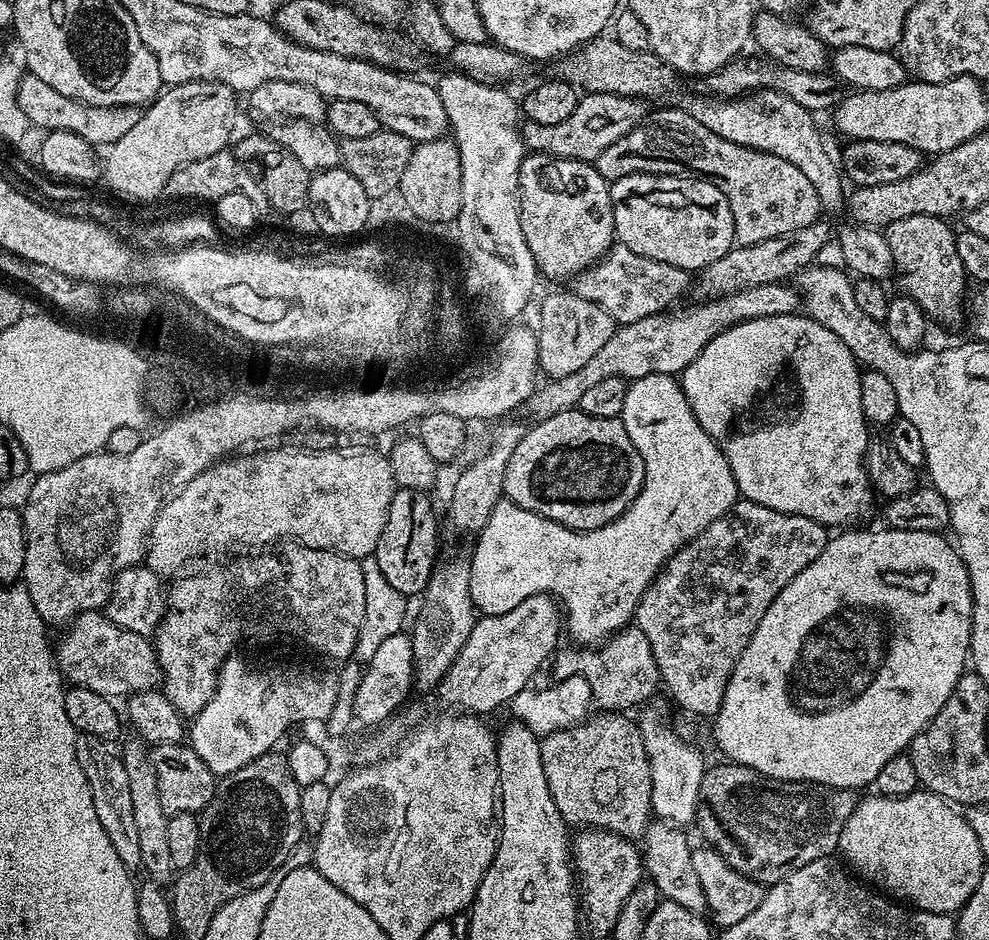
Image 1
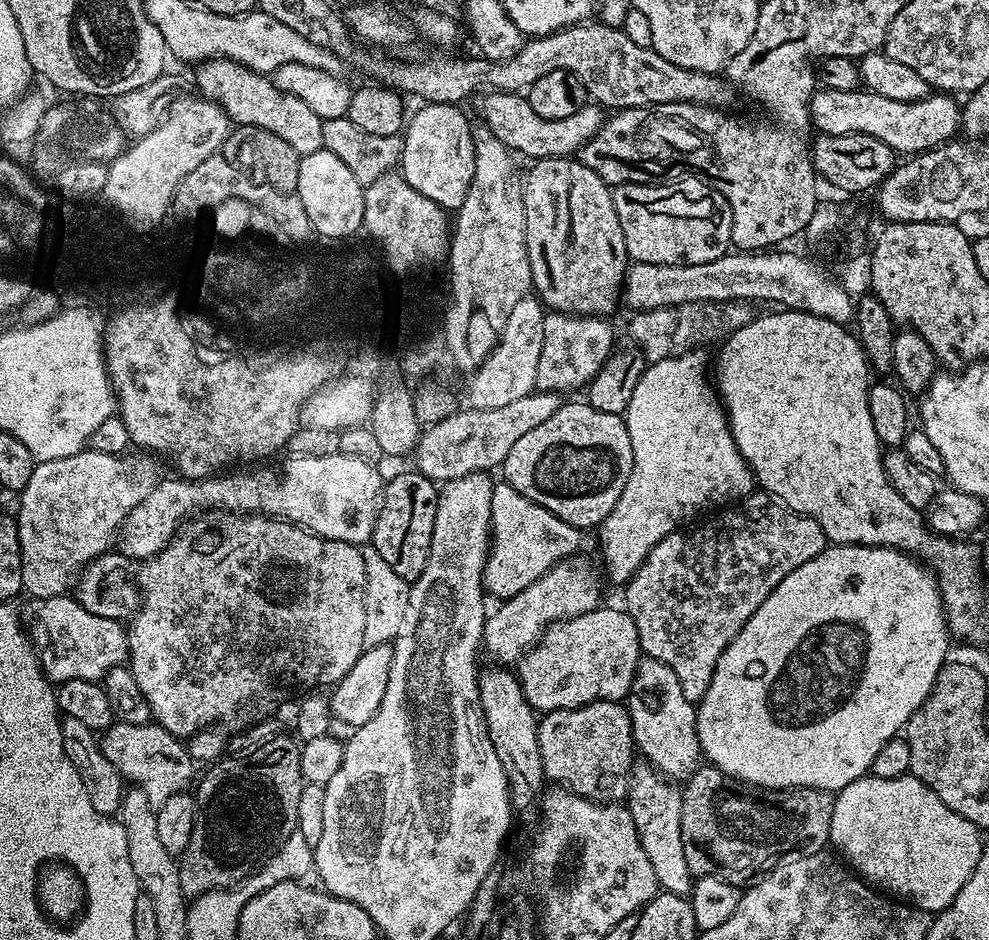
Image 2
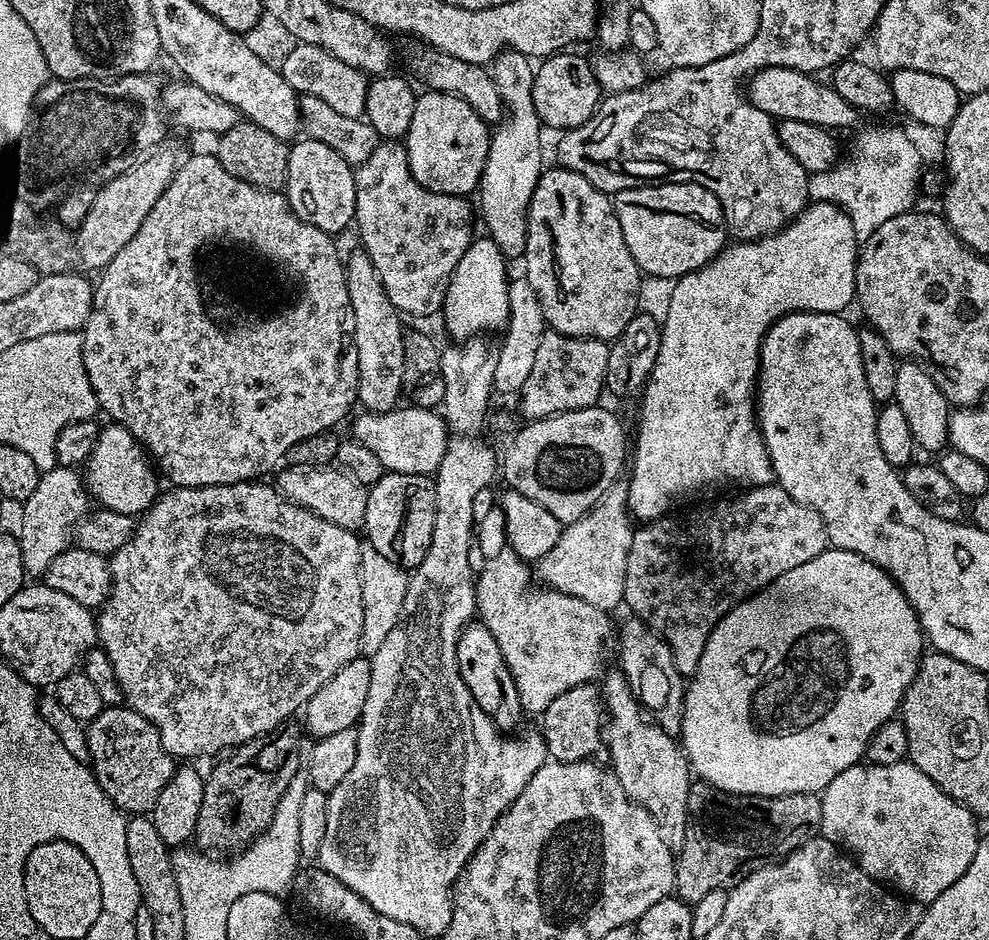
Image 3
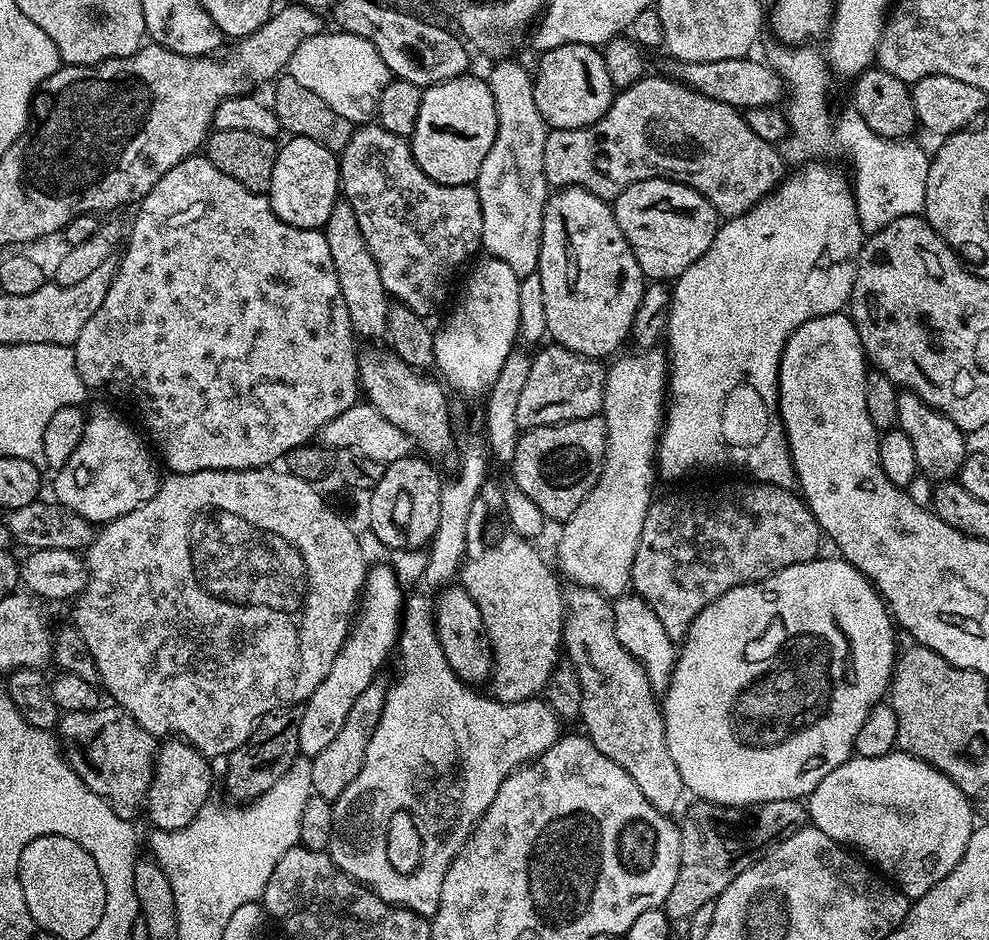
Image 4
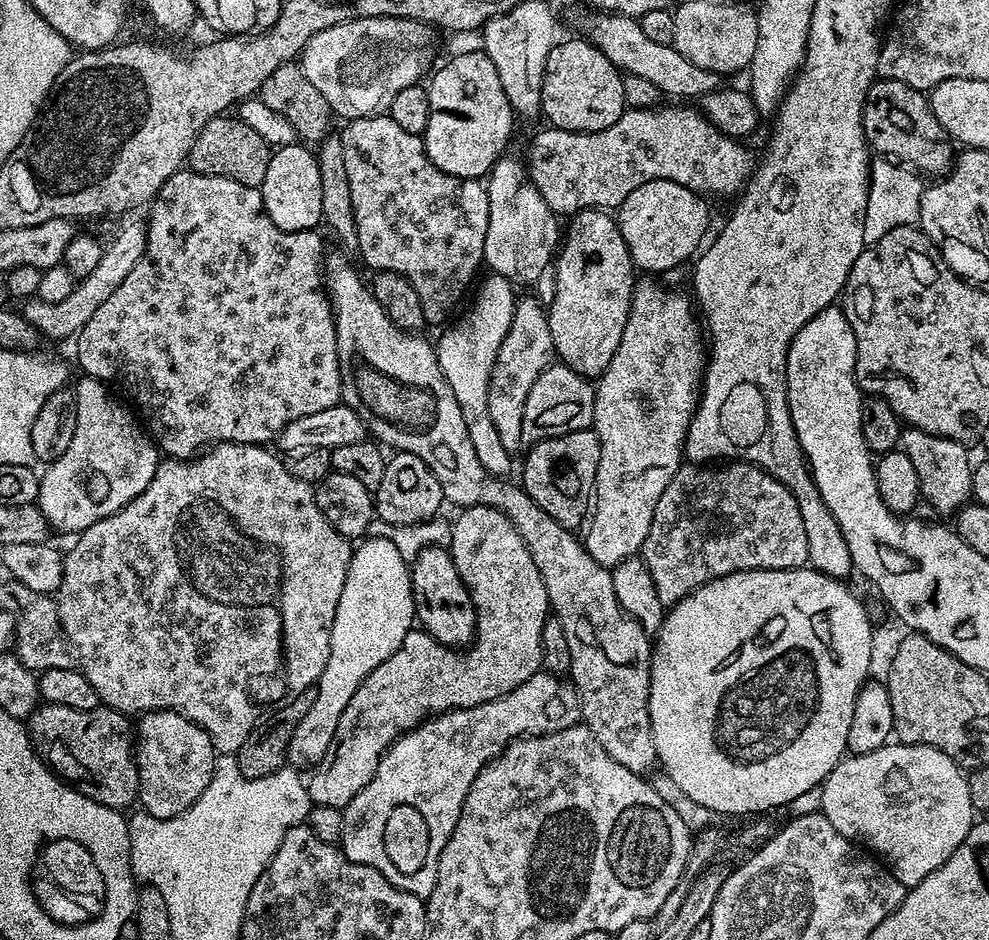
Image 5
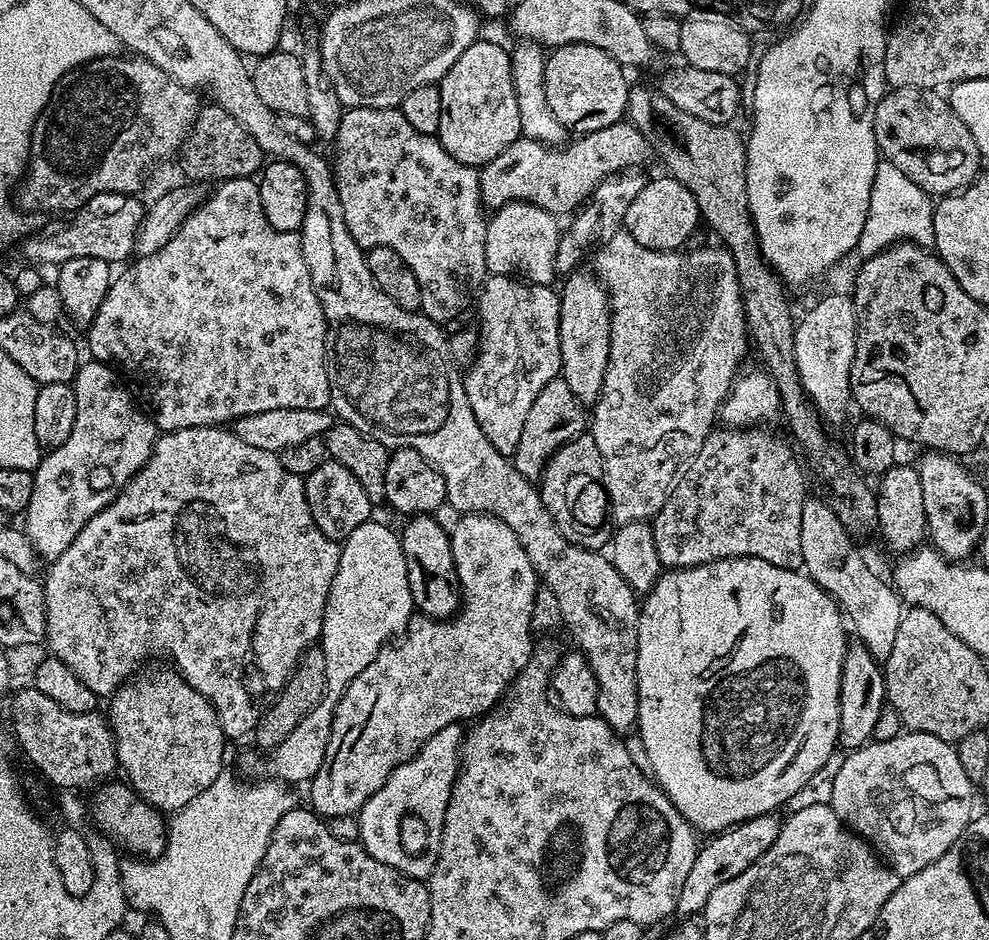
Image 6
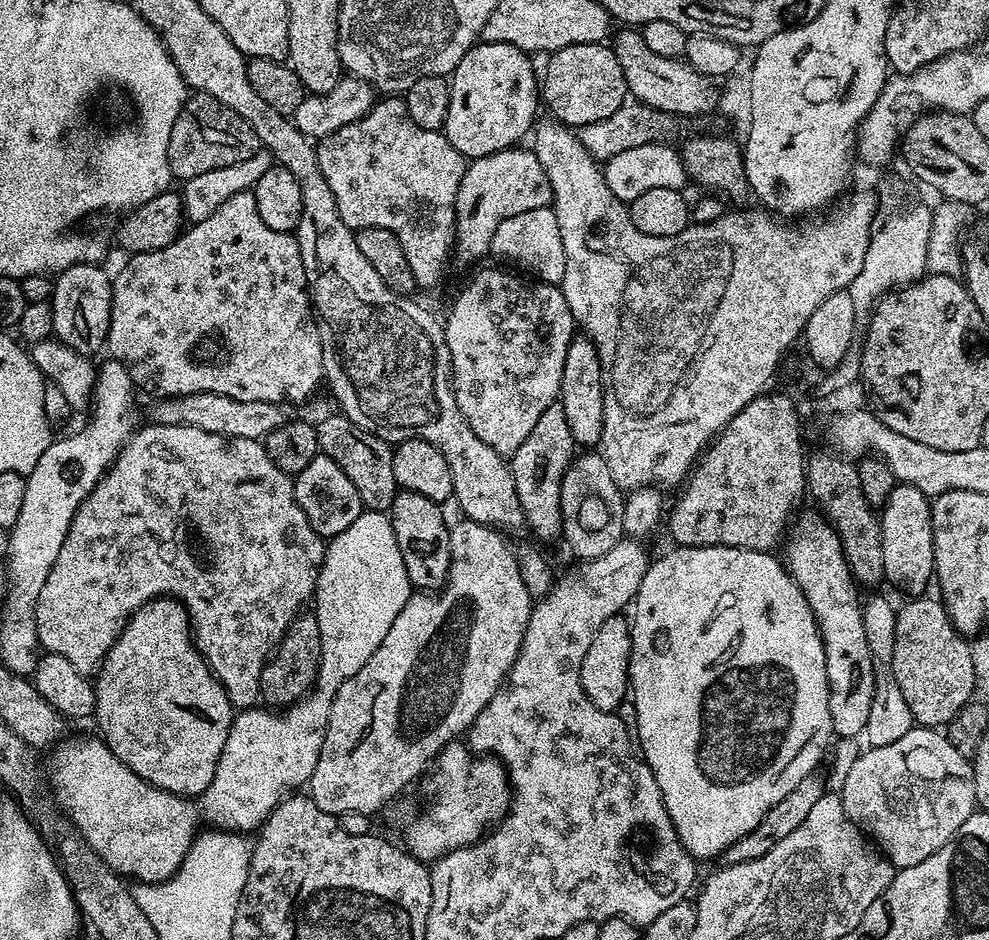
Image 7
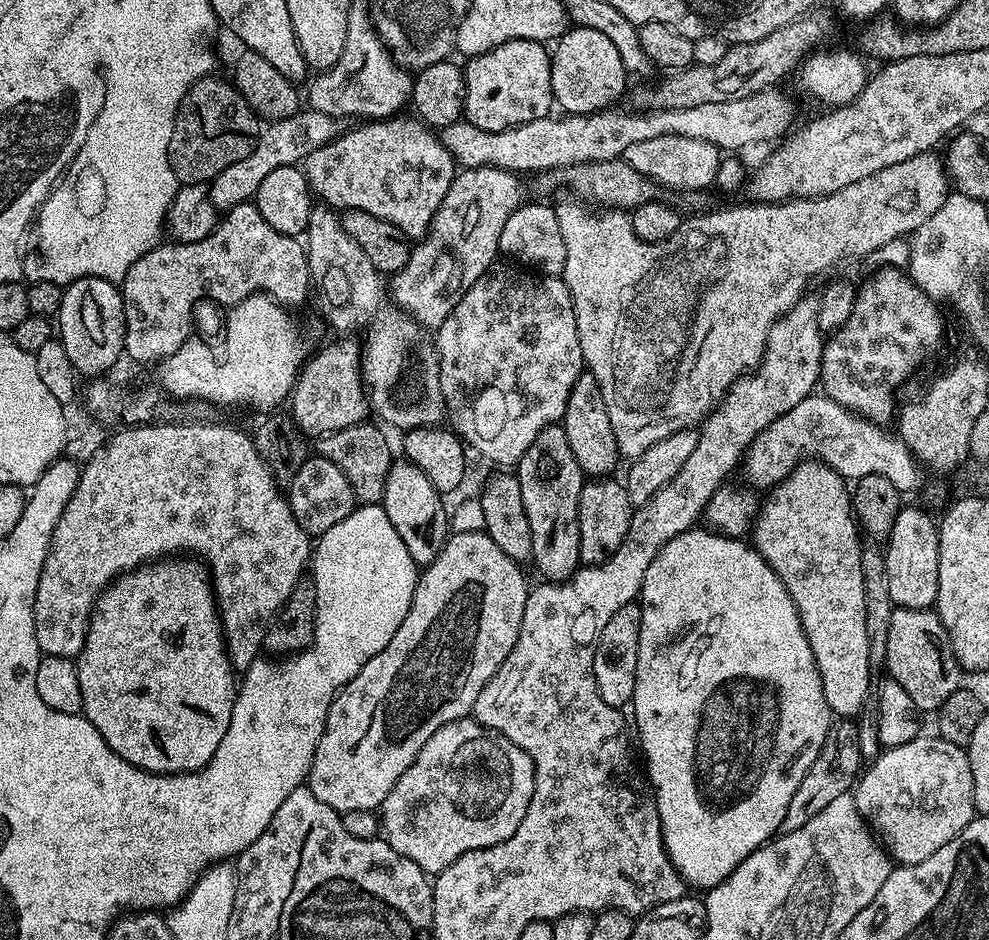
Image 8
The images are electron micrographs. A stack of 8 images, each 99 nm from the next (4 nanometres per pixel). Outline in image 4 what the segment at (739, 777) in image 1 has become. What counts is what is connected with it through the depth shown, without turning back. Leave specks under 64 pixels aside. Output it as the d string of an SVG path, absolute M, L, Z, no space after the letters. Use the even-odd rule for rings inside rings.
M803 799L775 800L757 804L715 804L709 800L696 800L688 808L684 821L679 821L680 865L678 878L662 906L668 919L686 922L694 910L711 904L722 890L738 878L752 864L757 854L802 830L809 823L808 809ZM764 848L764 849L763 849ZM756 852L756 853L755 853Z

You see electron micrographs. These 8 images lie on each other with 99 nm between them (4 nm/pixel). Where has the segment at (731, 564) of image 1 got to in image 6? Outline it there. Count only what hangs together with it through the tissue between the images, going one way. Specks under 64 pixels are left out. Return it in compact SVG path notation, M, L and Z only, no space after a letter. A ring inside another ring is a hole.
M720 426L717 427L711 434L706 438L706 442L702 442L702 446L699 450L694 453L693 456L683 465L682 471L677 475L672 488L668 491L668 497L666 498L666 502L662 502L662 506L658 510L658 514L652 517L650 523L652 526L652 533L654 534L654 550L658 550L658 558L660 559L661 565L665 569L671 570L674 568L693 568L694 566L702 566L703 564L709 564L710 562L714 562L715 560L721 560L722 558L738 558L739 556L749 556L750 558L762 558L766 562L770 562L774 566L782 566L783 568L794 568L799 569L802 565L802 506L804 505L804 501L806 497L809 495L808 488L804 485L804 472L805 469L802 467L800 469L800 464L796 461L797 453L794 451L793 445L789 443L787 444L784 440L779 440L778 437L775 436L772 432L763 432L763 427L760 426Z

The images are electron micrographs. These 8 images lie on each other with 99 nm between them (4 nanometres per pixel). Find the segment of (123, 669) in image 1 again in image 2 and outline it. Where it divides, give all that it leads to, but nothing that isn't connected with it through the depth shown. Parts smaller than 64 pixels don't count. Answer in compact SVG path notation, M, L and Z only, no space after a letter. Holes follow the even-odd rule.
M68 594L27 602L22 608L22 623L40 658L40 669L57 685L74 678L103 681L106 673L127 661L128 633L121 621L90 614Z

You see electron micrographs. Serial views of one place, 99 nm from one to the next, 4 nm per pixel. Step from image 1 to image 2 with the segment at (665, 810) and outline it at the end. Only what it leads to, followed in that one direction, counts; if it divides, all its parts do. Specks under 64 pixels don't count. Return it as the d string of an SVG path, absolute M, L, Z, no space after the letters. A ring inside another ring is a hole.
M644 656L636 668L632 690L626 697L632 738L645 761L661 776L672 782L683 782L701 767L702 753L696 733L696 704L682 694L674 670L654 658Z

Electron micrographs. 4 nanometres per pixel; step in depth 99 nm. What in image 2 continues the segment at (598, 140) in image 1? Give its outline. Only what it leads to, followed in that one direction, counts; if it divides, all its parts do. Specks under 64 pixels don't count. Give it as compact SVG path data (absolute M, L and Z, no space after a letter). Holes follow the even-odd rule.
M485 91L483 94L477 95L475 100L476 108L480 111L481 118L484 119L481 120L483 127L490 129L498 141L504 143L513 153L521 152L522 155L529 156L529 161L532 162L555 156L575 157L580 148L586 146L586 142L590 142L590 138L594 138L594 134L598 134L598 130L606 119L605 109L595 102L585 102L577 112L569 114L567 118L541 118L539 114L534 114L534 110L530 110L527 95L518 92Z

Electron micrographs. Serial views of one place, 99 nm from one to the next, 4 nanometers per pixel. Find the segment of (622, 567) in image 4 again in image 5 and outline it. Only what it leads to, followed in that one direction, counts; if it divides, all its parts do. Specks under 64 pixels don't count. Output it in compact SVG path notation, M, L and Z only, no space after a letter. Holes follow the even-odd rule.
M641 279L633 288L622 342L618 342L618 350L614 350L610 366L606 366L594 384L596 401L592 428L600 440L600 461L596 471L594 507L590 512L588 533L582 536L582 543L590 558L609 570L643 549L646 534L650 534L654 506L658 506L662 490L670 486L674 474L682 467L684 439L700 402L706 367L706 336L693 301L680 292L659 288L652 280L655 279Z

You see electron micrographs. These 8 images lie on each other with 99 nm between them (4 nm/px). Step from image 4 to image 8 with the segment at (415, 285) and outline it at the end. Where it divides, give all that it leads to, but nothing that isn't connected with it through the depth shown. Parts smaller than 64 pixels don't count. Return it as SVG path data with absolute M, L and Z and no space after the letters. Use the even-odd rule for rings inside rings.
M404 115L364 122L361 128L341 131L339 136L326 142L326 146L318 146L318 150L304 157L302 171L309 188L319 199L320 196L324 199L321 201L327 207L333 210L366 210L366 214L374 214L374 218L382 218L382 222L398 226L409 241L416 242L428 232L434 214L442 206L442 198L446 198L446 190L450 190L458 165L446 146L442 146L435 131L429 130L419 119Z

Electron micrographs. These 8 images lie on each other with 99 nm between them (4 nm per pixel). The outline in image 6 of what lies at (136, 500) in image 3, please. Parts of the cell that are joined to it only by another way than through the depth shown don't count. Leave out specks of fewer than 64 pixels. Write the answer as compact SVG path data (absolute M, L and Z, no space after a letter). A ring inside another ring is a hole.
M88 358L81 363L71 383L76 399L74 430L70 430L70 438L66 438L62 446L51 449L34 470L34 494L30 494L30 506L22 514L22 528L41 561L57 560L62 550L66 550L66 546L78 538L78 530L82 530L82 526L86 526L94 514L98 514L114 500L132 481L132 477L148 465L148 459L152 457L158 429L138 407L133 393L116 381L116 376L117 369L101 360Z

